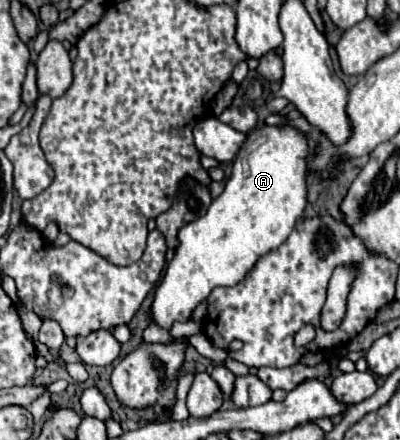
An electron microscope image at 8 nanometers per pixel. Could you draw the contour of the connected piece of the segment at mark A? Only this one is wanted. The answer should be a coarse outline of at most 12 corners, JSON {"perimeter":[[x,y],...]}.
{"perimeter":[[248,133],[224,193],[178,233],[152,303],[170,329],[288,239],[308,139]]}

